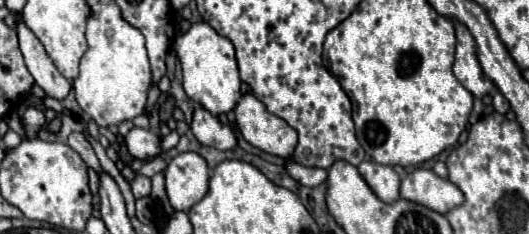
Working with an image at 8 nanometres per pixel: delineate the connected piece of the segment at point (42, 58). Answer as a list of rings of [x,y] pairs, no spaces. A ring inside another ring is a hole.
[[[23,22],[17,24],[17,34],[19,34],[19,48],[25,56],[25,64],[27,64],[29,72],[33,74],[35,82],[45,90],[47,96],[59,98],[59,100],[67,98],[67,94],[71,90],[71,82],[65,80],[57,72],[55,64],[51,62],[45,48],[35,38],[35,34]]]

